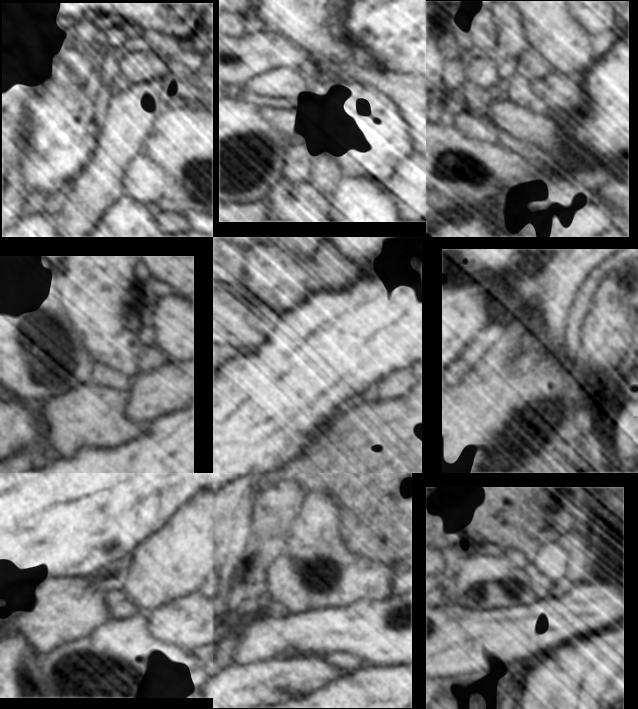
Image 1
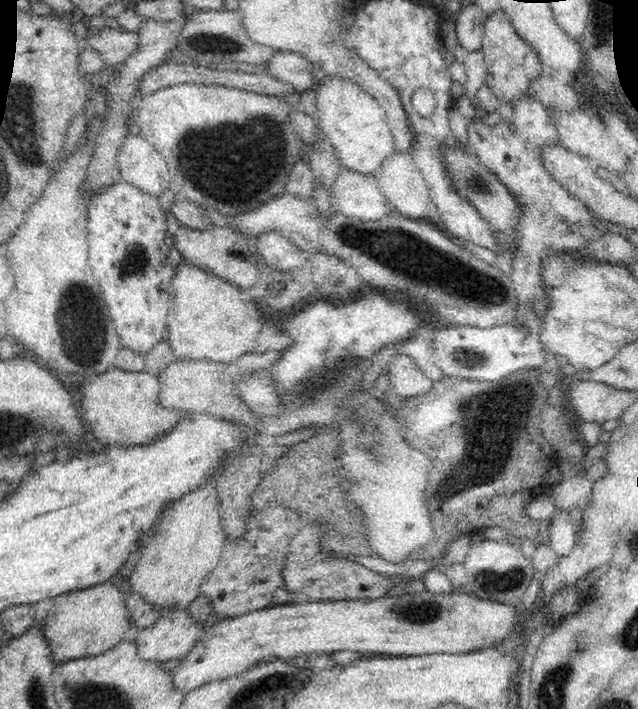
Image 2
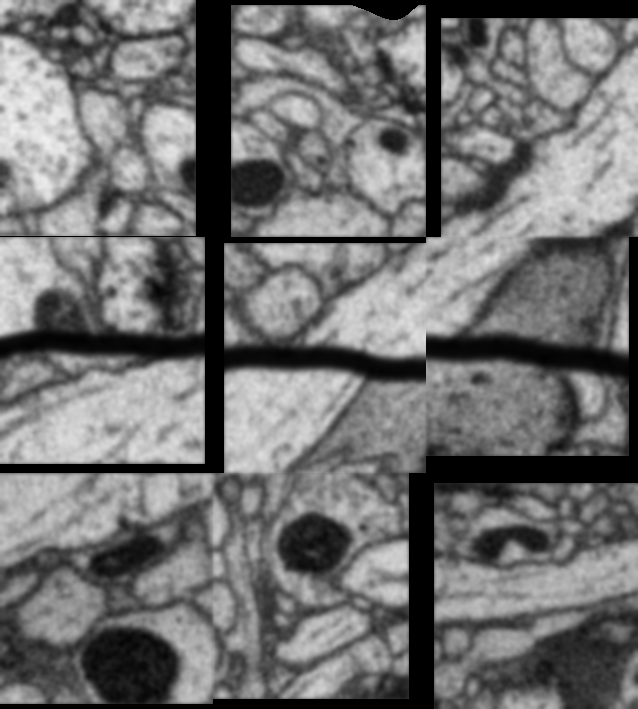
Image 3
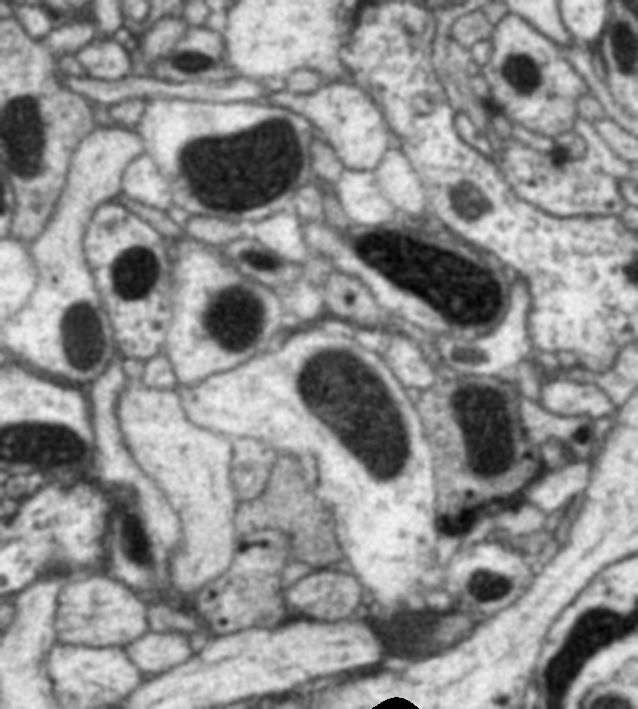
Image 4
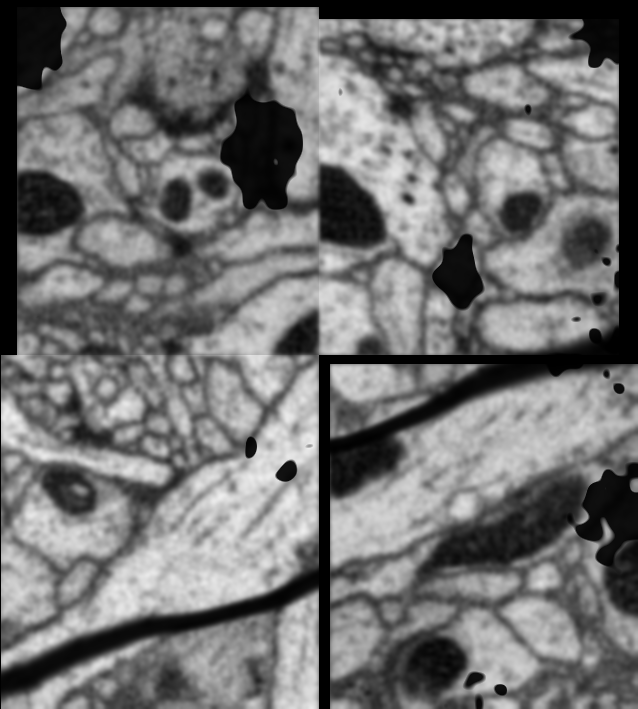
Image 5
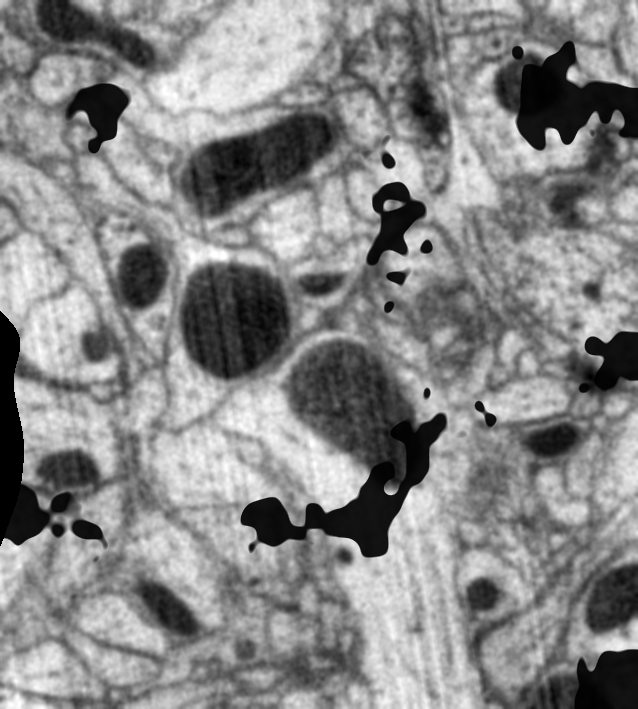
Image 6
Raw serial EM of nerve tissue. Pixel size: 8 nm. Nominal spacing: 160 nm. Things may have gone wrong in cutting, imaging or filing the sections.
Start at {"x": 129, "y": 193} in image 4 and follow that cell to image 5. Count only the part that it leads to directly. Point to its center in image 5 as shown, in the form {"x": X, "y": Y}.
{"x": 457, "y": 194}

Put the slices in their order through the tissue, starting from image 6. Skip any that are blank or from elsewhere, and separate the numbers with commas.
6, 4, 2, 1, 3, 5

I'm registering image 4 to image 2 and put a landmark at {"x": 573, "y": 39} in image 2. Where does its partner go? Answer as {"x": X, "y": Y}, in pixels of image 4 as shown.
{"x": 586, "y": 33}

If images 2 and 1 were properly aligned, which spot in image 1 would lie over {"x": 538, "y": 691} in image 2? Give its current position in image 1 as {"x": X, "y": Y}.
{"x": 535, "y": 703}

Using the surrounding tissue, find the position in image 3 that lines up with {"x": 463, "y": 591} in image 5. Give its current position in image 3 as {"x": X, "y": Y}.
{"x": 170, "y": 574}

